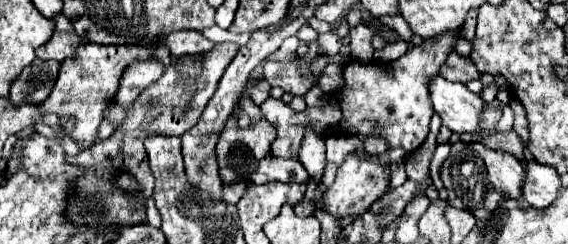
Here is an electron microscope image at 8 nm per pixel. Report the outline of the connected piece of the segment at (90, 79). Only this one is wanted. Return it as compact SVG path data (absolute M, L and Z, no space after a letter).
M159 39L155 43L149 43L147 47L99 47L95 43L77 47L75 55L71 59L65 59L59 69L59 77L55 81L55 87L51 95L43 101L41 111L43 113L57 113L63 117L75 117L75 127L71 131L71 137L83 145L89 145L97 137L97 129L103 121L103 111L107 109L107 99L115 97L121 73L127 65L133 61L149 59L151 51L159 45Z

